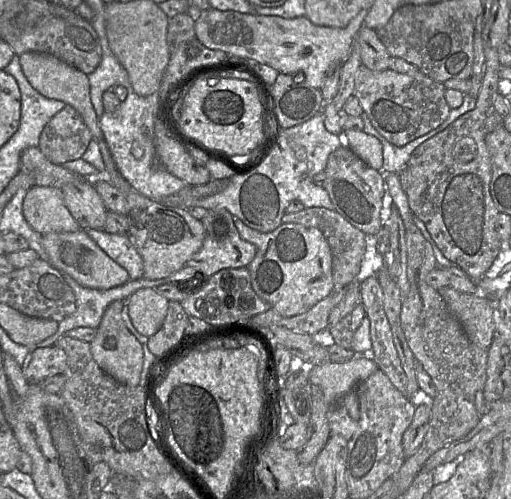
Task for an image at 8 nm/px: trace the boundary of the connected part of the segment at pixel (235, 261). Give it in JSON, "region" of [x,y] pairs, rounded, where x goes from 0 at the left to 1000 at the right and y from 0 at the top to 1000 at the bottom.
{"region":[[[442,419],[407,421],[393,441],[401,459],[401,479],[393,499],[364,527],[384,537],[401,557],[434,539],[485,535],[501,511],[503,497],[476,481],[458,447],[458,433]]]}

